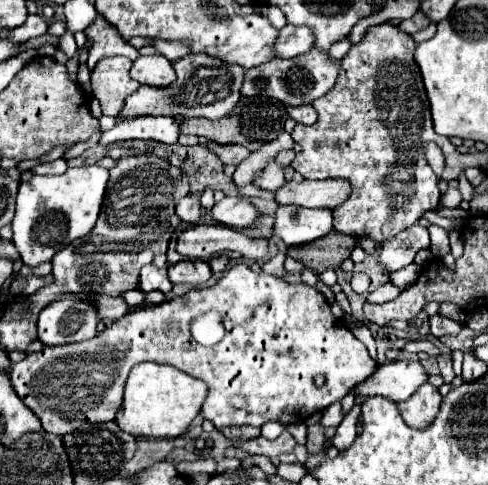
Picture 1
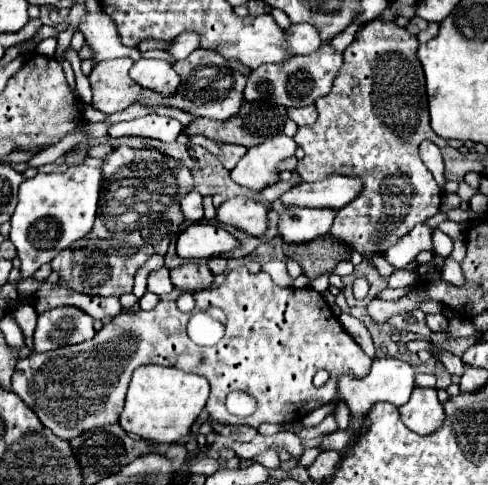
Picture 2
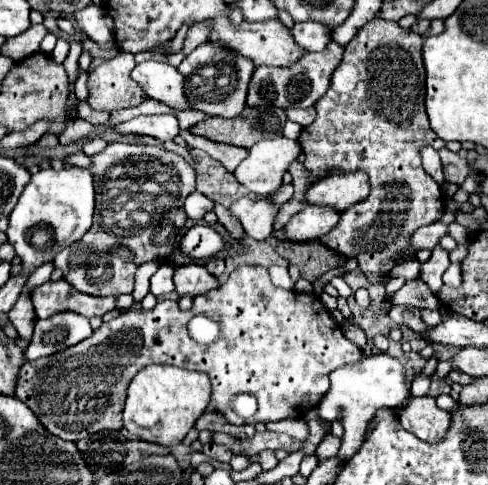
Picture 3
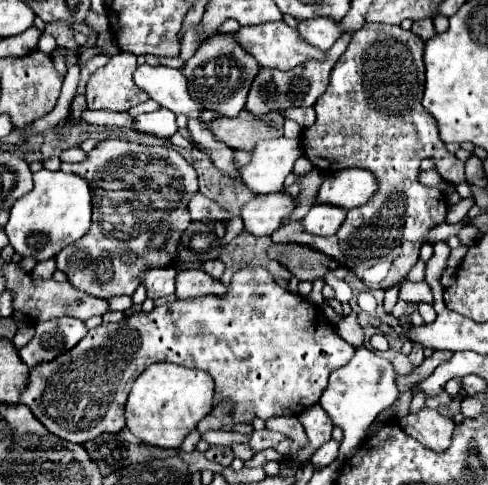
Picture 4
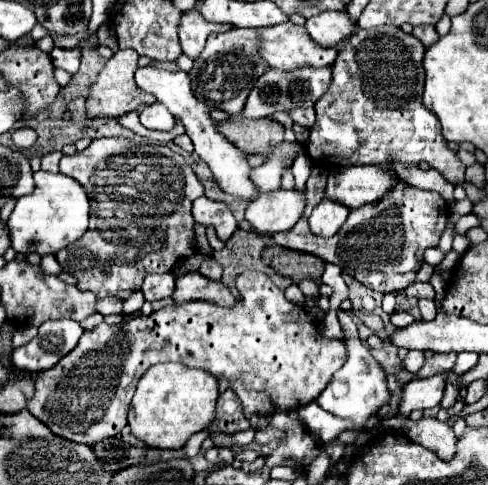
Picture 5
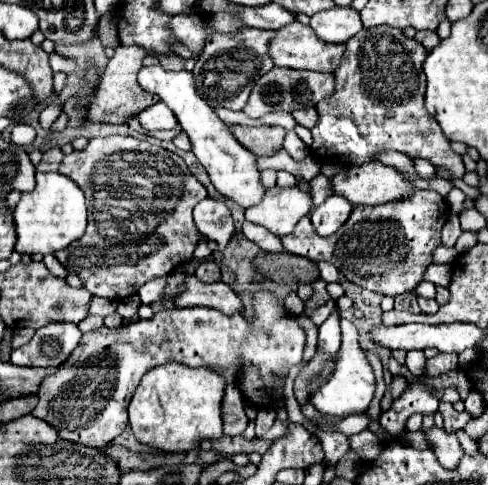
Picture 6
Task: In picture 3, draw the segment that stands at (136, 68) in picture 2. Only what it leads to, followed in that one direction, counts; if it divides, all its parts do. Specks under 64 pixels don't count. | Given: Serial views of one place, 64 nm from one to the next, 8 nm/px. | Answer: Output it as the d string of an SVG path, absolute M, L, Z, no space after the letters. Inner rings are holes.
M148 60L132 70L132 78L150 98L178 110L190 108L184 98L184 76L174 66L158 60Z

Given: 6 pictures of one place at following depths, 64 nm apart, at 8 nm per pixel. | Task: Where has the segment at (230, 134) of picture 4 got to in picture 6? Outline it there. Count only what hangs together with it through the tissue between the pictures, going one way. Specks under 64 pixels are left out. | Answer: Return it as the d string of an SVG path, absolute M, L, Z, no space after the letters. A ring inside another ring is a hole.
M230 126L236 140L256 156L272 156L282 148L286 130L280 126Z

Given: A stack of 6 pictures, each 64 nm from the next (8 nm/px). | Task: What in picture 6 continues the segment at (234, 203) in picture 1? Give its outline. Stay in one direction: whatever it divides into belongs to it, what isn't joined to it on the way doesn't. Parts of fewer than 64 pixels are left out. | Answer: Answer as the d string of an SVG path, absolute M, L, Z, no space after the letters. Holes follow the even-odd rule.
M298 186L270 188L262 202L246 210L246 220L264 226L276 236L286 236L312 208L310 194Z

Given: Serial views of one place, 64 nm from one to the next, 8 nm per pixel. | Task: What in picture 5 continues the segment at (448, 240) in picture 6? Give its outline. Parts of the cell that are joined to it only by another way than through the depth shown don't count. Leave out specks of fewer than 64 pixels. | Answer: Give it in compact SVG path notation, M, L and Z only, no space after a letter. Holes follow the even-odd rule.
M448 222L444 234L442 234L440 242L438 242L438 250L440 250L442 254L448 254L448 252L452 250L452 236L454 236L454 232L452 232L452 222Z

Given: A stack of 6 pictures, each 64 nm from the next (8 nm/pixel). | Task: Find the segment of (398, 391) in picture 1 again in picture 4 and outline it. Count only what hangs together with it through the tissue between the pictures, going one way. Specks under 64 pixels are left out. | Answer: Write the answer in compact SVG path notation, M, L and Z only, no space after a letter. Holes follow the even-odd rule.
M364 346L356 348L354 358L346 366L332 372L330 384L320 398L320 406L330 416L330 420L344 430L344 440L340 444L338 460L346 462L360 450L360 446L366 438L366 430L370 428L374 418L382 410L390 408L398 400L398 396L400 396L400 392L398 392L396 370L394 370L392 362Z

